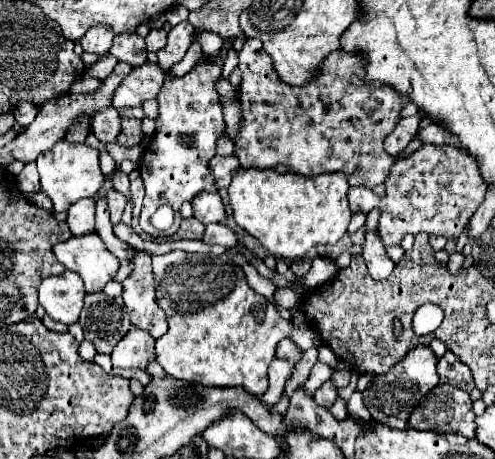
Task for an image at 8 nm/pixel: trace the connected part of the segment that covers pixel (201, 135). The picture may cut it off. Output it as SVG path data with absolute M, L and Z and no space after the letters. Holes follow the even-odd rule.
M225 39L217 57L209 57L203 53L205 59L203 61L199 59L199 63L181 77L175 77L171 75L171 71L167 71L165 85L161 87L157 95L159 115L155 117L155 123L157 123L155 135L147 143L139 163L139 173L145 183L145 201L143 201L139 225L145 233L153 237L173 235L179 229L179 223L181 223L179 207L185 201L193 201L193 197L197 197L203 191L211 191L211 193L219 191L213 181L213 173L209 169L209 161L215 157L217 141L223 137L223 131L225 131L223 105L215 89L215 83L221 77L223 61L227 53L231 51L231 47L233 47L233 39ZM163 203L173 205L175 225L169 231L159 233L151 225L151 217Z

